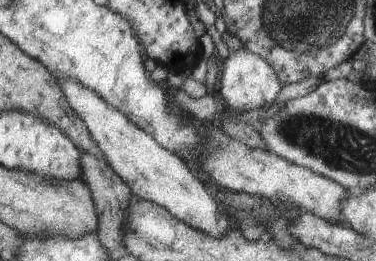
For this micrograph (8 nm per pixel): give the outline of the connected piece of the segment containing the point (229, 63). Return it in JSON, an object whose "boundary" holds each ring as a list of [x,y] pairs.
{"boundary":[[[244,49],[230,51],[228,57],[223,61],[224,69],[220,81],[220,94],[225,105],[234,109],[260,109],[270,106],[276,101],[283,84],[279,81],[277,72],[273,65],[264,57]]]}

